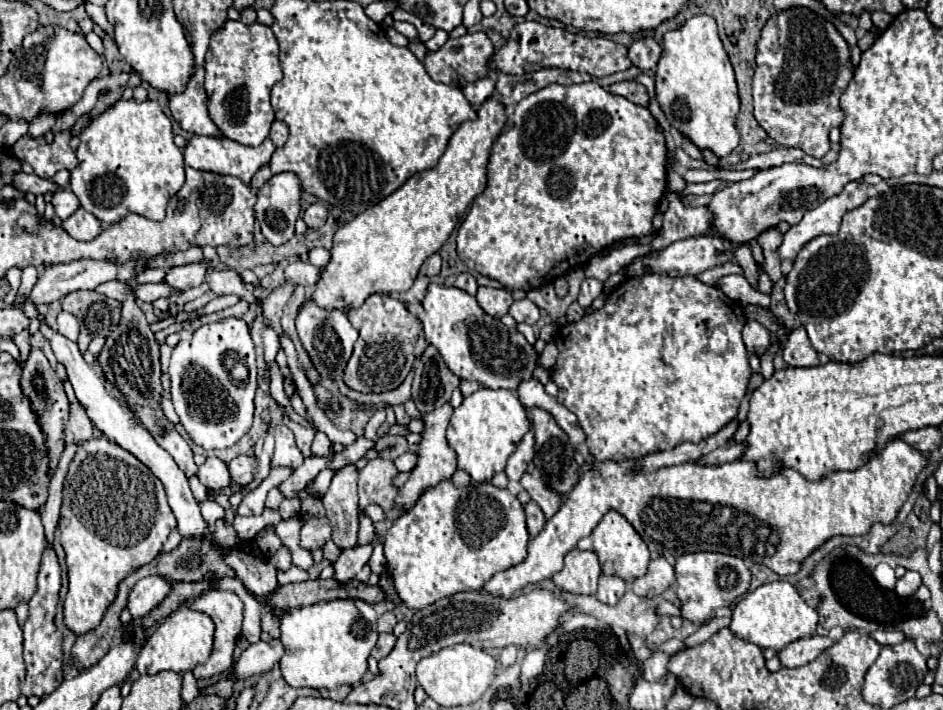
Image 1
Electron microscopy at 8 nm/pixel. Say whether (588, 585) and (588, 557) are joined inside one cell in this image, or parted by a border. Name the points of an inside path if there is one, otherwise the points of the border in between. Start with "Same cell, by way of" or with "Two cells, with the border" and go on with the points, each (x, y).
Same cell, by way of (579, 563)

